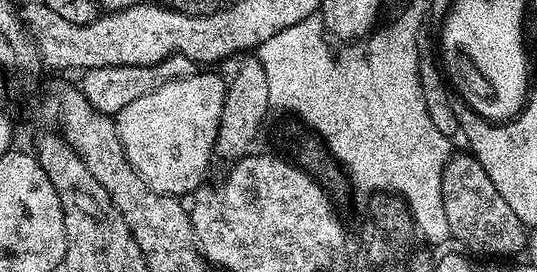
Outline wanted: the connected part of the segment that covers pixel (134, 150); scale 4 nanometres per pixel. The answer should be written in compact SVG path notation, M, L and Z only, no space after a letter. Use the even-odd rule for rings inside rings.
M187 75L170 79L138 101L130 101L115 116L130 165L159 195L191 196L205 182L208 162L214 159L226 83L216 75Z

